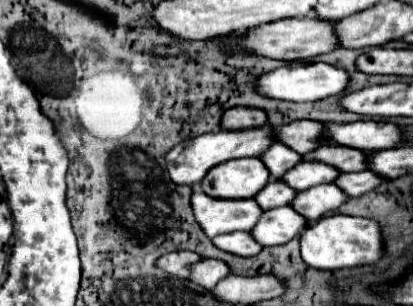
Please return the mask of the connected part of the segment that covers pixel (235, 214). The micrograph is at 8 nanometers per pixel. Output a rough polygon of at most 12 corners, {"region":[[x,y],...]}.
{"region":[[191,192],[195,222],[209,238],[249,232],[261,216],[251,198]]}

